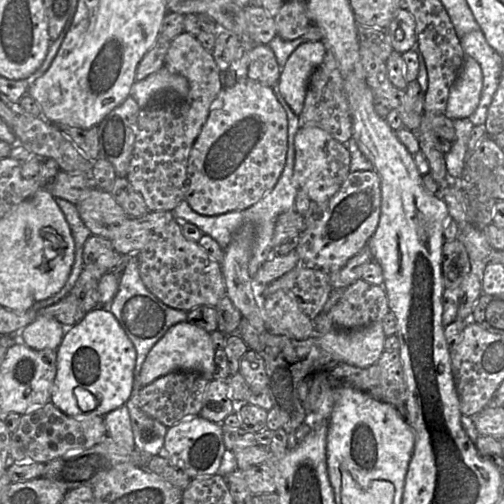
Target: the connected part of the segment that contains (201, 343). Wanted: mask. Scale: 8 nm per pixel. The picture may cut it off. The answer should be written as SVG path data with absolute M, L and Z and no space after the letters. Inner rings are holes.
M188 321L177 323L150 350L141 367L140 383L147 386L174 371L195 372L213 379L215 351L209 332Z

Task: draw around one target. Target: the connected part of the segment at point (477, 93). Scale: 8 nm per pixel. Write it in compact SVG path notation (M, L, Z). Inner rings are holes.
M465 57L450 90L445 115L452 120L470 116L479 105L482 88L483 73L480 64L472 57Z

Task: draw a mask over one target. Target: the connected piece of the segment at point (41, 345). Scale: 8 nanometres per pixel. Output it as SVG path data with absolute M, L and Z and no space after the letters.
M38 316L19 333L19 340L33 350L57 350L60 346L66 327L57 320Z

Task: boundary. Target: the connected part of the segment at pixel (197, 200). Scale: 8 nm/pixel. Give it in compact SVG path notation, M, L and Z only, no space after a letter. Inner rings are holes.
M244 78L229 88L222 88L212 102L210 112L193 144L187 166L185 200L198 214L217 216L245 210L259 202L276 185L286 163L288 119L273 89Z

